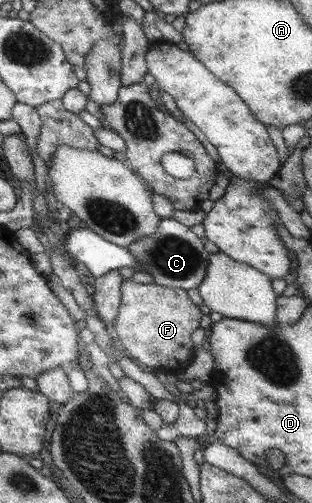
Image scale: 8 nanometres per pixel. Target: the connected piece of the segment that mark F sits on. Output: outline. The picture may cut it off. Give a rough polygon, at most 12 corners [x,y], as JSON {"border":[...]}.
{"border":[[126,280],[113,326],[140,365],[179,373],[202,311]]}

